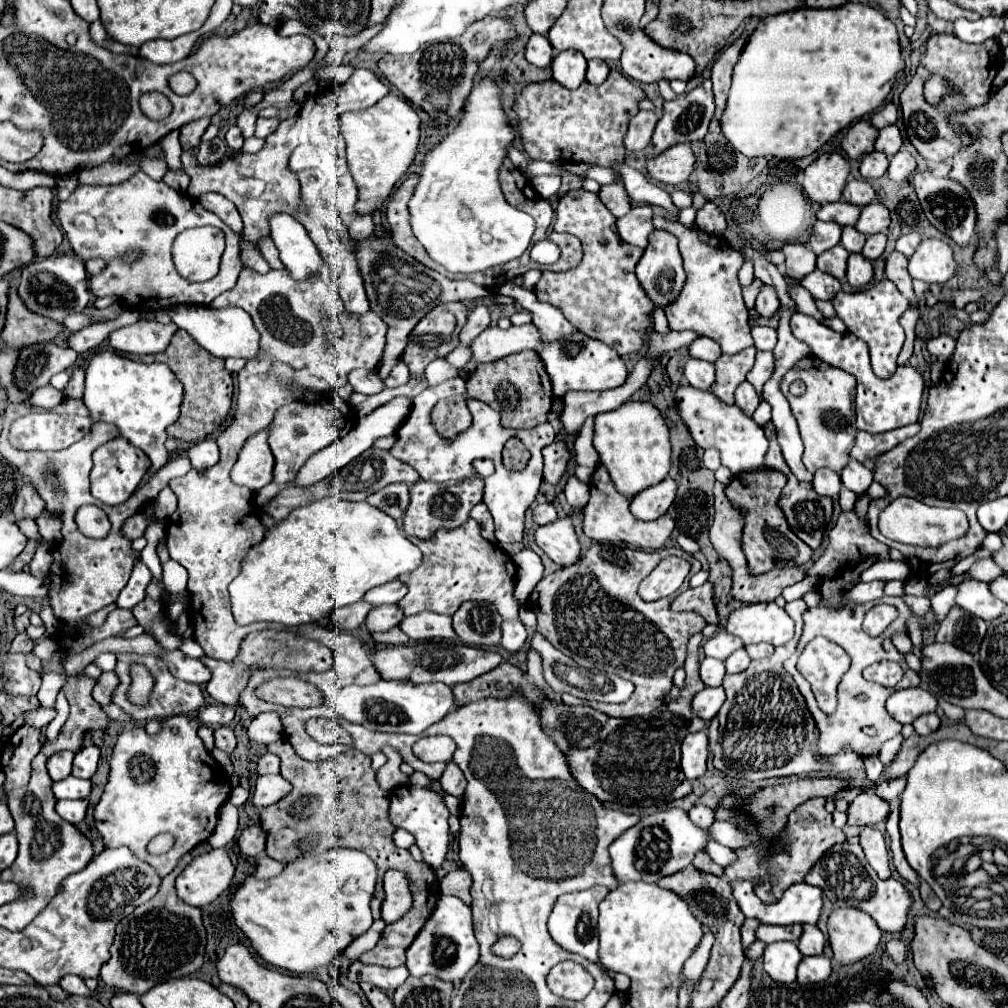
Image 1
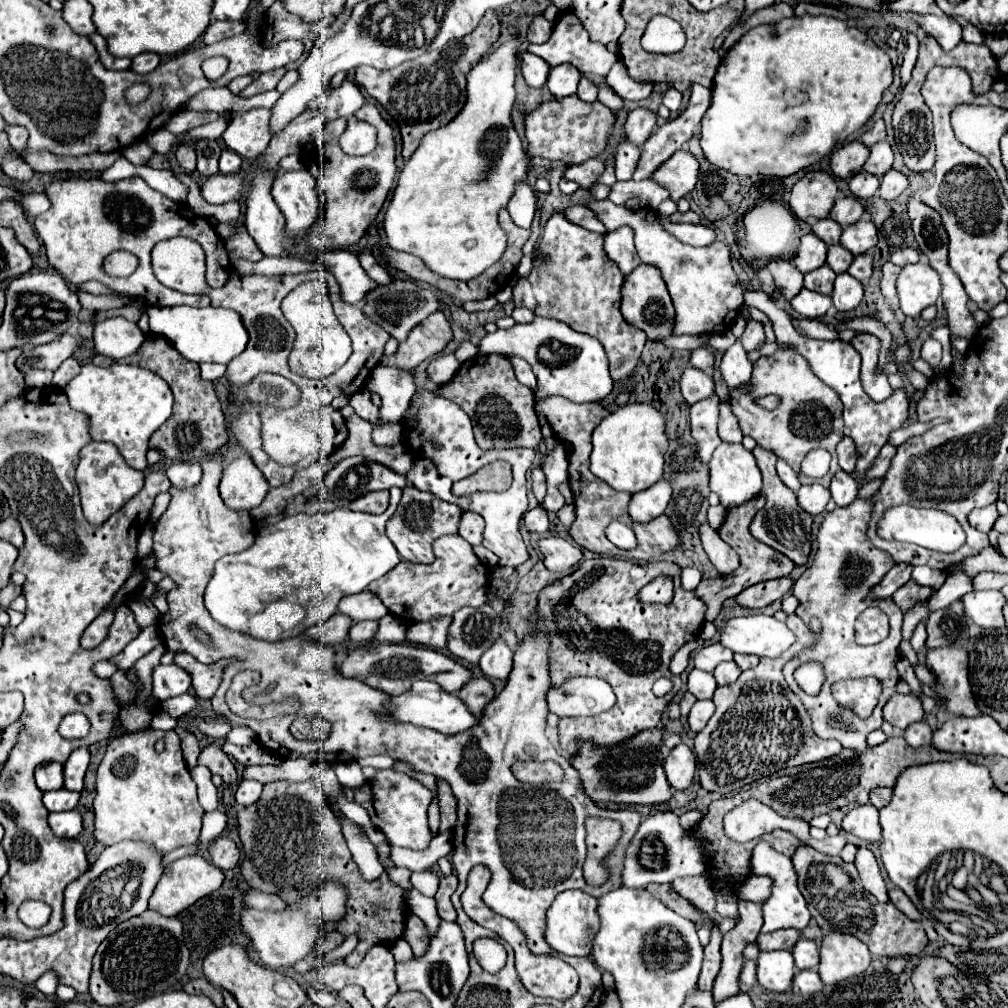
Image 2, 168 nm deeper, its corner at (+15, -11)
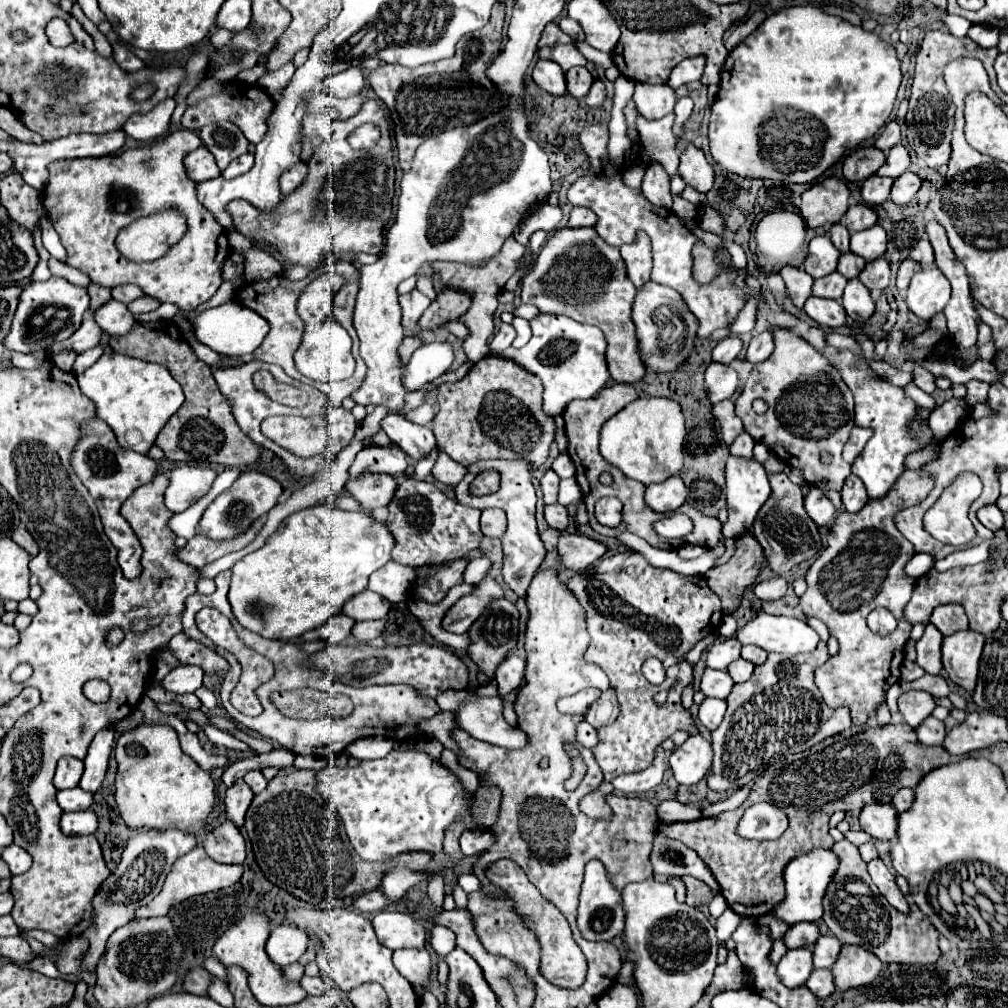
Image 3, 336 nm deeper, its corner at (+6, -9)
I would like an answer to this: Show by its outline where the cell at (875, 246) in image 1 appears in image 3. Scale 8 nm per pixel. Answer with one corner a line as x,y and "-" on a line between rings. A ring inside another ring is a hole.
881,256
877,260
867,262
863,272
859,274
859,280
869,288
869,290
885,290
889,284
889,264

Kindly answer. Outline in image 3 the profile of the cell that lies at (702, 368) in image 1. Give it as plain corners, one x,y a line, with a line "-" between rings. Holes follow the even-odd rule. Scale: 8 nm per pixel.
711,362
705,370
705,388
709,402
731,398
731,394
737,390
737,372
725,364

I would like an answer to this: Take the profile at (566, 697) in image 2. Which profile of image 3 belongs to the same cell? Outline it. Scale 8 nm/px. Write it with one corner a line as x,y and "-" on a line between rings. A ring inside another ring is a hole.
609,688
599,696
597,702
589,706
589,710
585,712
585,722
589,722
595,728
601,728
611,724
617,716
619,716
619,702
617,702
615,690

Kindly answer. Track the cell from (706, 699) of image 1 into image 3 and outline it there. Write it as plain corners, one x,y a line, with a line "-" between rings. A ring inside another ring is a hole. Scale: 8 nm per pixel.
705,698
703,704
699,706
699,720
707,730
715,730
725,714
725,700
717,700
717,698

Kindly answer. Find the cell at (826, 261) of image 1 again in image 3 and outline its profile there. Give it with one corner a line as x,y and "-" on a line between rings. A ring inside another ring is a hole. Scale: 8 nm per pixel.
839,272
827,274
825,278
817,278
815,280
815,284
813,284
813,296
839,300
843,296
845,284
847,284
847,278
843,278

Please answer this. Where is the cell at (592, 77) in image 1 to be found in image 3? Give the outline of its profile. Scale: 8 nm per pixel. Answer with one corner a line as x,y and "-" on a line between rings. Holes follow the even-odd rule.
595,80
593,82
593,86
591,86
591,90
589,90
589,94
585,96
585,102
591,106
591,108
595,108
595,106
601,106
603,104
603,100
605,100
605,84
601,82
601,80

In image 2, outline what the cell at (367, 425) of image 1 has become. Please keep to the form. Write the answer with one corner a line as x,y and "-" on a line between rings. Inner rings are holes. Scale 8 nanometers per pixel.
378,364
370,372
366,388
382,398
380,422
400,422
412,396
416,394
414,370

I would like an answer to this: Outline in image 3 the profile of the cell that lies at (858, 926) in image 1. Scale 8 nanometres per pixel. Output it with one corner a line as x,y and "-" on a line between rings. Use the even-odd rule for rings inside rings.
843,944
831,972
835,978
835,986
839,990
847,990
869,984
879,974
881,966
883,962
875,954
869,954
869,950
861,946

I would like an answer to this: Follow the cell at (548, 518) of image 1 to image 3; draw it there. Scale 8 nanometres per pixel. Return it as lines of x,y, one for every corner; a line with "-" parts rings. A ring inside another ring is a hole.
551,504
551,506
545,506
545,520
551,528
555,530
567,530
569,526
569,514
567,514
567,508
561,506
561,504

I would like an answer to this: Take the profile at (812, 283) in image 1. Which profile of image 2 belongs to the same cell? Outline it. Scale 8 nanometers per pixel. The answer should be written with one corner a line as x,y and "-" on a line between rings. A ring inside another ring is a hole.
802,288
800,294
792,298
790,304
804,318
820,318
832,306
832,300
830,300
830,296
824,296
824,294
818,294
818,292

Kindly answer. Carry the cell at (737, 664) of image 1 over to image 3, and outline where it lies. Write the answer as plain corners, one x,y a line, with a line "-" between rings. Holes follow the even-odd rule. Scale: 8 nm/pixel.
739,658
739,660
735,660
729,668
727,668
727,672
729,672
729,676
733,678
733,682
745,682
745,680
749,680
751,678
751,674
753,674
753,664
751,662
747,662
747,660
743,660
743,658

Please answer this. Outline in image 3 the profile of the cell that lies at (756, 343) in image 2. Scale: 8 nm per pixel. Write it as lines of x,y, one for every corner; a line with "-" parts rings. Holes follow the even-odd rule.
763,332
751,340
751,344
747,348
747,360
763,362
765,358
769,358
771,352
773,352
773,334

